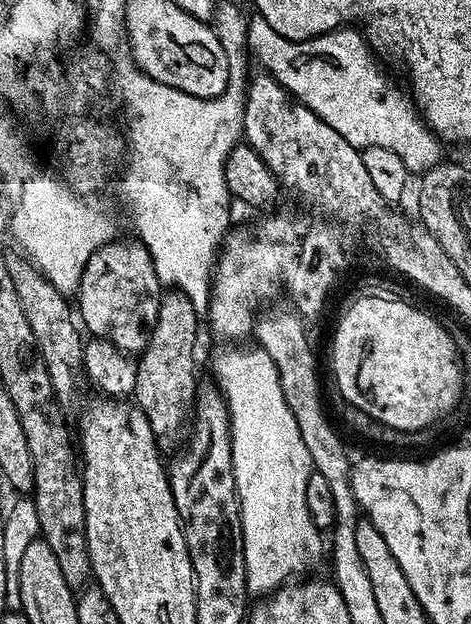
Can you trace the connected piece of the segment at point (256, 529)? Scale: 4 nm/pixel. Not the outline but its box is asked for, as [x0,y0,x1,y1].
[212,347,326,595]

